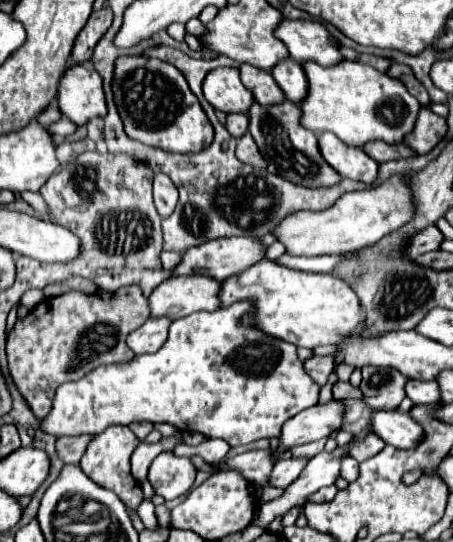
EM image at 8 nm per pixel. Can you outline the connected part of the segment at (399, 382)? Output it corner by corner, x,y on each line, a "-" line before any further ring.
365,366
361,380
361,402
369,410
393,410
405,398
403,382
407,382
407,378
403,378
397,370

